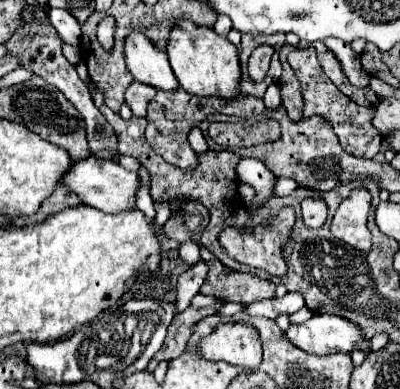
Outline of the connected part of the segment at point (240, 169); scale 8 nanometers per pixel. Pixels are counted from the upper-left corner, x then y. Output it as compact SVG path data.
M241 159L239 165L237 165L237 177L243 183L253 185L255 191L257 191L255 201L249 205L251 209L259 209L271 199L273 185L275 185L275 175L271 175L261 161L257 161L257 159Z

